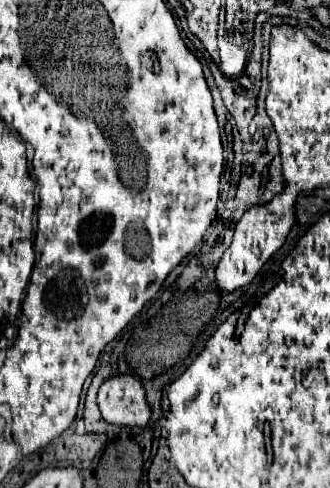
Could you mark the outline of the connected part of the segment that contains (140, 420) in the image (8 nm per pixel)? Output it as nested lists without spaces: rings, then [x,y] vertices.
[[[121,374],[105,380],[97,392],[97,406],[105,422],[127,428],[147,428],[151,408],[141,396],[141,384],[133,374]]]

